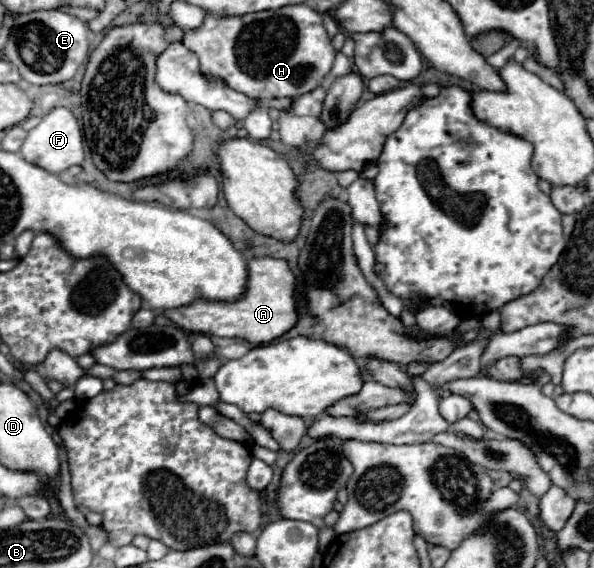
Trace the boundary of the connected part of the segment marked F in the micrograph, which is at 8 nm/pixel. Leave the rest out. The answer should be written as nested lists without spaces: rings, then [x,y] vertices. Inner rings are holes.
[[[53,108],[49,114],[45,114],[43,120],[33,130],[27,132],[27,138],[21,148],[21,156],[27,162],[41,166],[53,174],[59,174],[75,164],[81,164],[83,162],[83,134],[73,112],[67,108]]]

